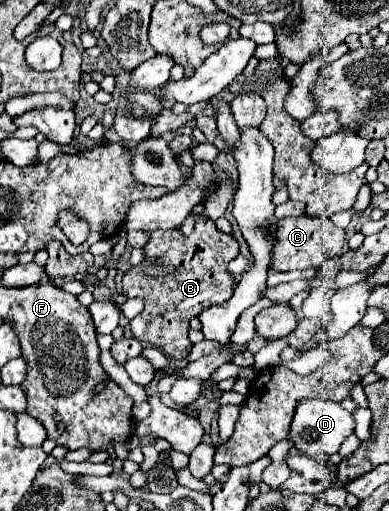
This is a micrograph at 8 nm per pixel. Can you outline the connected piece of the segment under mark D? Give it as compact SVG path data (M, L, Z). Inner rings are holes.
M307 399L297 405L289 439L295 441L295 447L311 457L317 455L333 455L339 451L341 443L353 433L355 421L349 411L345 411L339 403L333 401L321 401L321 399Z

